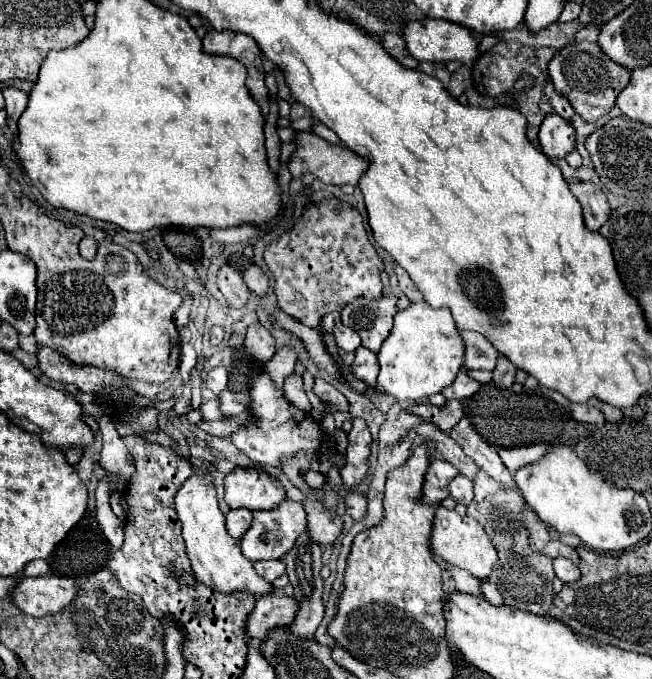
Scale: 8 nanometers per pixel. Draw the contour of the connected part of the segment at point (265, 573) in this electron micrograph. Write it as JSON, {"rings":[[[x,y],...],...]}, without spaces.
{"rings":[[[266,560],[266,562],[256,562],[254,564],[256,574],[262,576],[268,582],[274,582],[276,578],[280,578],[286,572],[286,564],[282,560]]]}

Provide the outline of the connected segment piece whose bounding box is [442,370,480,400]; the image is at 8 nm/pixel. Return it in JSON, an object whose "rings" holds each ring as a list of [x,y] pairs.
{"rings":[[[460,370],[458,376],[456,376],[456,380],[454,380],[454,384],[450,384],[448,388],[444,388],[442,394],[444,394],[448,400],[462,400],[462,398],[472,396],[472,394],[478,390],[478,386],[480,386],[480,384],[478,384],[476,380],[472,380],[464,370]]]}

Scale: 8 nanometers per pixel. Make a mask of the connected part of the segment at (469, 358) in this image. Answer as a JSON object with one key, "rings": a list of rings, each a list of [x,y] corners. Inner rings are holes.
{"rings":[[[460,332],[460,338],[464,340],[464,368],[470,370],[494,370],[498,352],[496,348],[486,340],[486,336],[478,332]]]}

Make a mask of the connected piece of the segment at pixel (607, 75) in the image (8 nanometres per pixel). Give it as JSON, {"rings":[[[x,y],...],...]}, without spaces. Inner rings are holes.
{"rings":[[[572,42],[558,50],[548,64],[548,74],[554,88],[566,96],[572,108],[586,120],[596,122],[606,116],[616,104],[616,96],[628,86],[630,70],[610,60],[594,42]]]}

